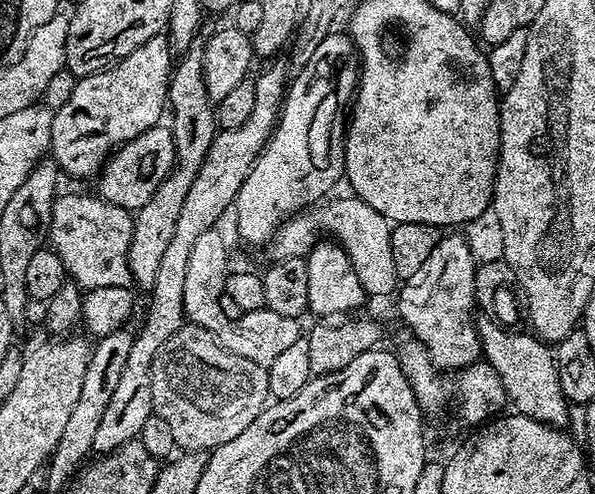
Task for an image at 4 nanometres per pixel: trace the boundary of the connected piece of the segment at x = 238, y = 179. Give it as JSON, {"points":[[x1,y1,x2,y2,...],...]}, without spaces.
{"points":[[271,62,260,76,254,77,257,98,253,98,253,110,249,113,245,126,225,128,216,131,213,142,209,146,209,154,205,154,205,162,201,162,201,170,197,170,197,178,193,178,193,186,189,186,189,194,185,194,185,202,181,206,181,215,177,217,177,226,173,229,173,239,165,249,161,258,161,266,157,266,157,282,149,290,151,301,147,304,147,317,143,320,139,332,134,333,135,341,129,349,129,358,125,358,125,366,121,369,121,378,113,395,109,397,109,407,101,418,101,426,97,426,97,434,93,437,93,449,96,453,115,452,125,442,139,438,145,420,151,416,153,409,153,358,157,358,157,350,177,334,177,330,185,323,183,303,185,302,185,273,189,267,189,254,193,250,197,238,209,229,216,227,223,215,228,215,234,205,237,194,245,182,255,160,275,125,279,123,279,114,283,110,283,97,289,87,289,72,279,62]]}

